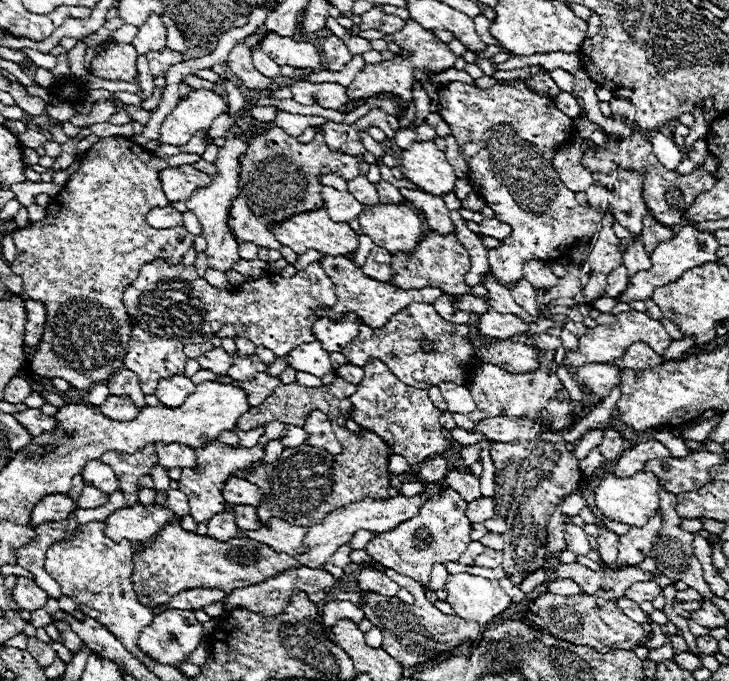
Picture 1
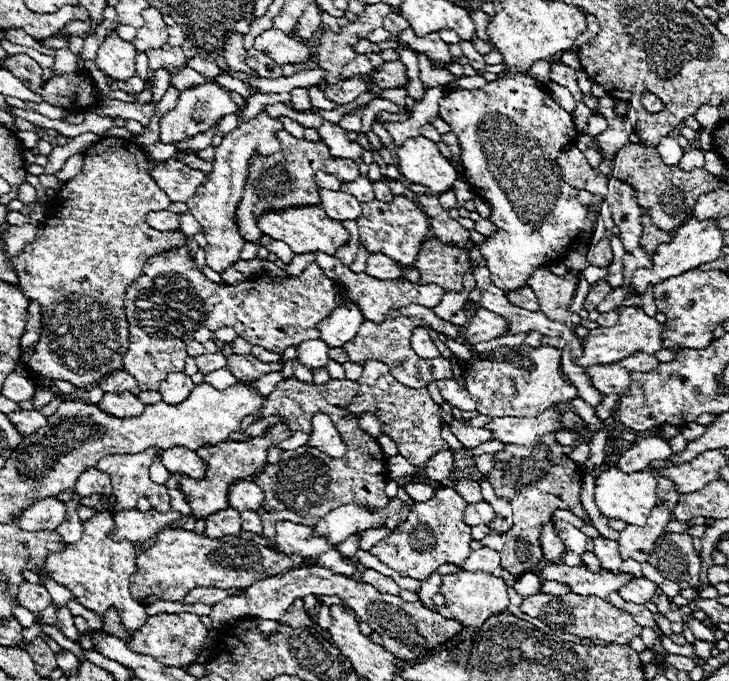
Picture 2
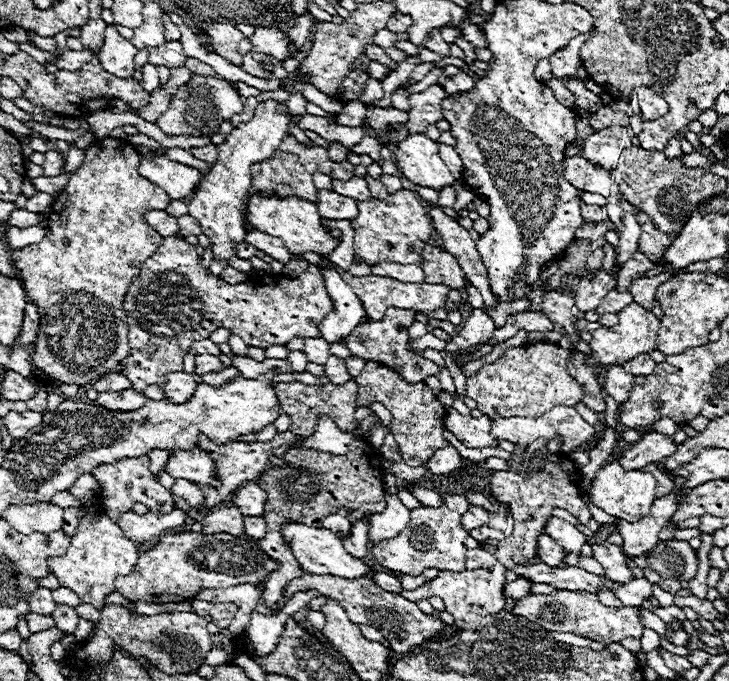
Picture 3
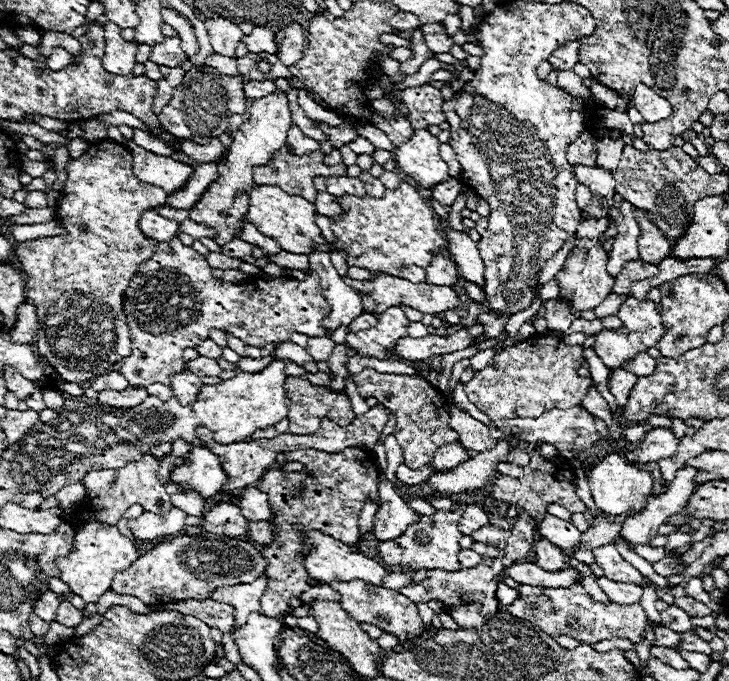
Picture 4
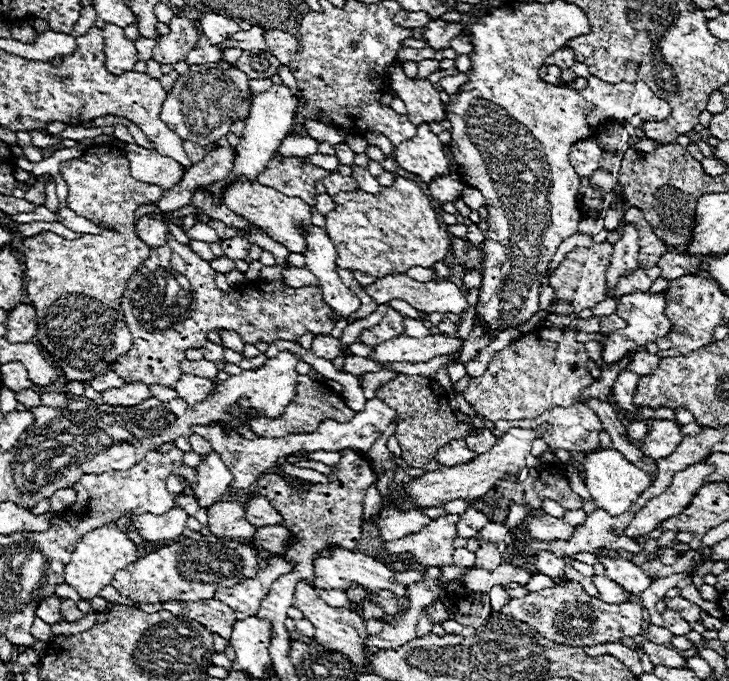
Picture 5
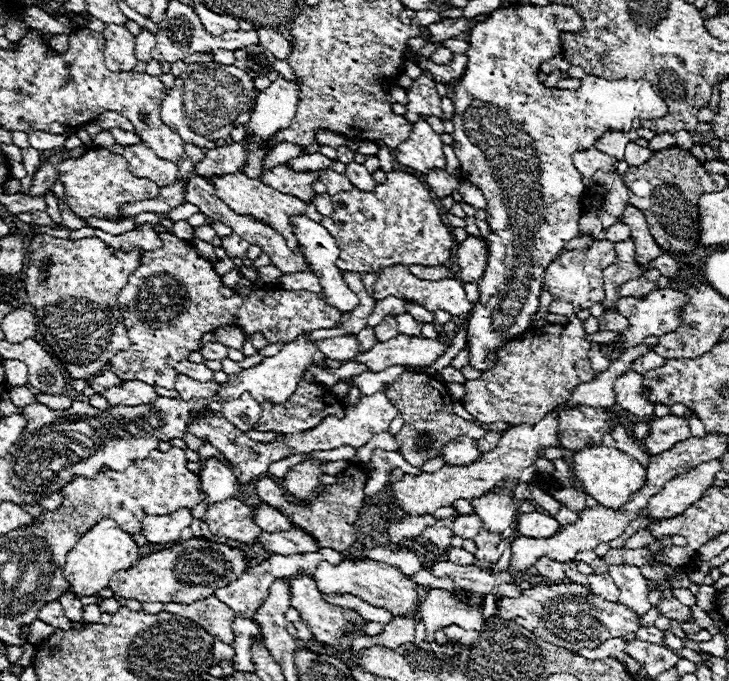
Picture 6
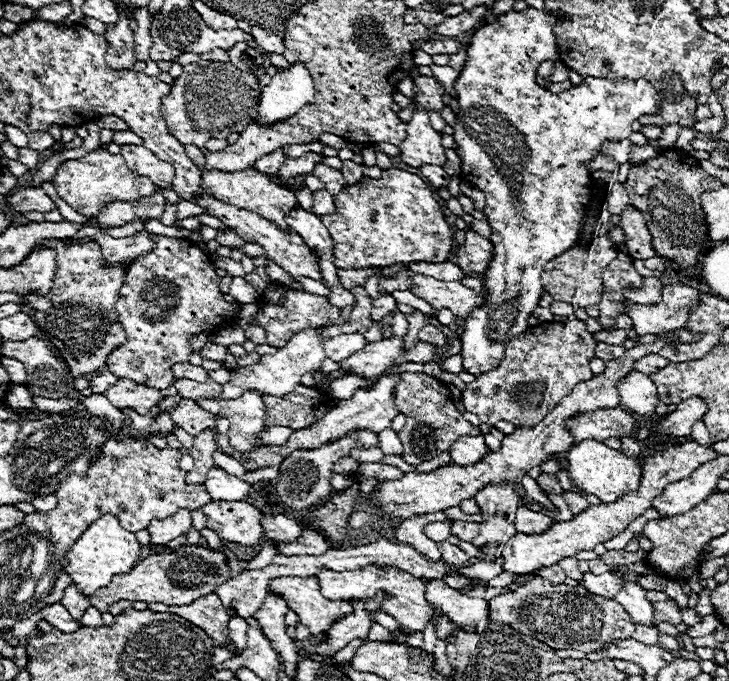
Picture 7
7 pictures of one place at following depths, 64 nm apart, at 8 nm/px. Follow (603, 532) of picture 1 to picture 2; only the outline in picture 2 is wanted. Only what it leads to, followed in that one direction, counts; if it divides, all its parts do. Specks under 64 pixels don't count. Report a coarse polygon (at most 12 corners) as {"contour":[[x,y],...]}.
{"contour":[[594,538],[594,554],[602,568],[620,574],[618,542]]}

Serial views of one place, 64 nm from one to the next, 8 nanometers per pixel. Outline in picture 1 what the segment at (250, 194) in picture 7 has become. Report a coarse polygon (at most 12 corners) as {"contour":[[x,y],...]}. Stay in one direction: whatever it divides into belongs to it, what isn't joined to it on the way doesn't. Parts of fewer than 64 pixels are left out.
{"contour":[[324,208],[276,224],[296,254],[354,256],[358,234]]}

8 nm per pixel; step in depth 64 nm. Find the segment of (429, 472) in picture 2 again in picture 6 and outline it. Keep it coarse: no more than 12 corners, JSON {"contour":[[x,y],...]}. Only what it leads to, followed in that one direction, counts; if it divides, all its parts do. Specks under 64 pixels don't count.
{"contour":[[466,436],[442,448],[444,462],[466,466],[480,458],[476,440]]}

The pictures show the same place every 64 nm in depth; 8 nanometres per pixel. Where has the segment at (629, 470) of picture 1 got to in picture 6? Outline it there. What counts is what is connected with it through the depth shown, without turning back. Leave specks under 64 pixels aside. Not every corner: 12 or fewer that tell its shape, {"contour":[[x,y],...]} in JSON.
{"contour":[[664,416],[650,422],[642,442],[656,456],[690,436],[688,420]]}

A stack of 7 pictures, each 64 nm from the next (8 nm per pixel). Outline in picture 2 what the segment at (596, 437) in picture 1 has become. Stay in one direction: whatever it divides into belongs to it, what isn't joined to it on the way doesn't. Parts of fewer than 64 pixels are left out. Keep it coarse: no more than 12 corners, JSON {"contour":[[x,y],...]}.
{"contour":[[582,441],[570,455],[573,461],[583,464],[590,454],[589,442]]}

